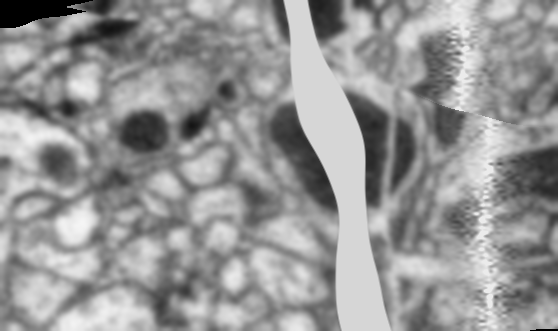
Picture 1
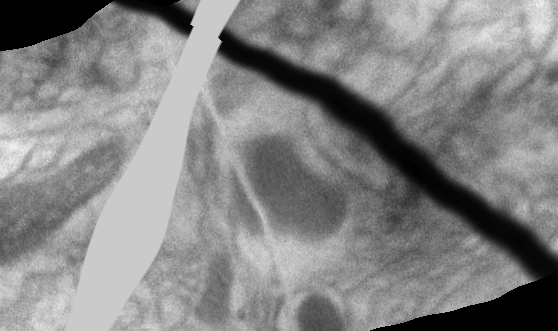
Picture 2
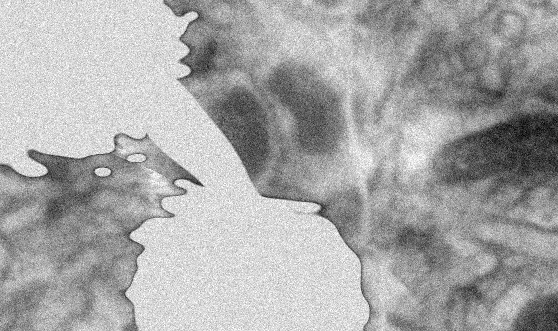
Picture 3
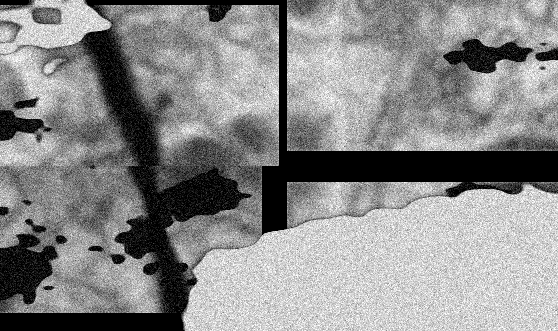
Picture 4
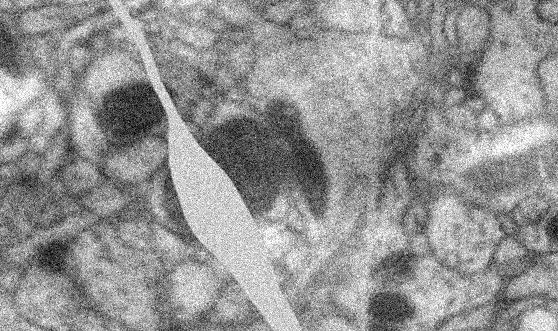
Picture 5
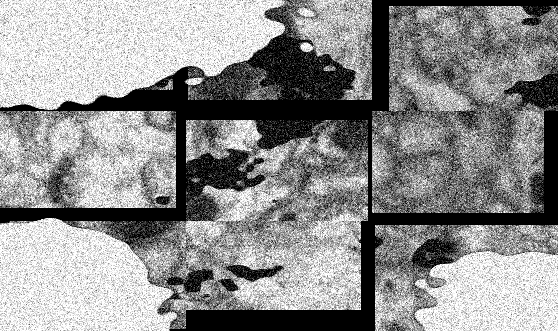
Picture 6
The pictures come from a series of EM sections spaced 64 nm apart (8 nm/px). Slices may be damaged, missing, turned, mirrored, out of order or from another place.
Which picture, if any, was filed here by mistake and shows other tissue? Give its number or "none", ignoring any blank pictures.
none

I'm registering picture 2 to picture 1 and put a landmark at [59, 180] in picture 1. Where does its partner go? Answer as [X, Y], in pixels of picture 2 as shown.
[486, 116]

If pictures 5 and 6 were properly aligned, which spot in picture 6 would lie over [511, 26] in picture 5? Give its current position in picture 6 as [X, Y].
[114, 130]

